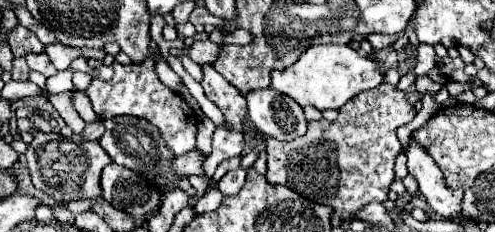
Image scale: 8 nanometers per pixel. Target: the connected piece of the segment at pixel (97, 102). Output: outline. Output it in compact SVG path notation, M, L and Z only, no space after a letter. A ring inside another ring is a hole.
M146 59L142 65L120 65L118 63L118 73L110 81L102 79L92 79L90 87L86 89L86 95L92 101L92 107L98 117L102 119L112 119L116 115L136 115L136 117L146 117L152 125L156 125L168 147L174 151L174 155L184 155L196 145L196 113L188 107L188 103L174 93L170 87L166 87L154 69L154 61Z

